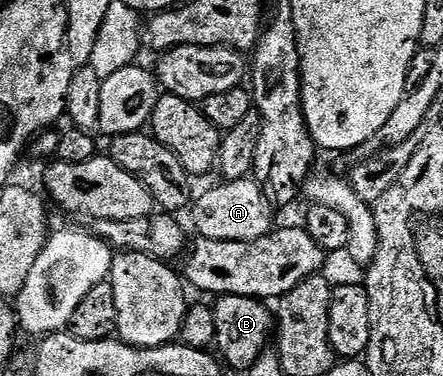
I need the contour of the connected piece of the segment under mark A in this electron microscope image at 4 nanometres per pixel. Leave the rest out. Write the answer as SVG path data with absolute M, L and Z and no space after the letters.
M255 177L228 179L219 181L216 187L209 188L203 196L200 194L193 207L195 219L199 222L198 234L203 237L228 239L229 241L253 241L271 234L276 226L276 204L265 190L264 184L260 180L259 183Z

